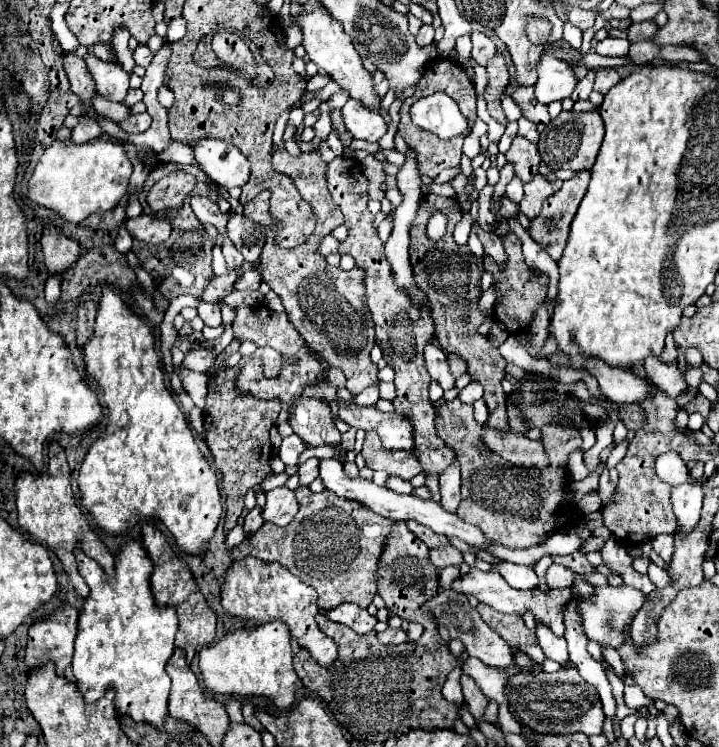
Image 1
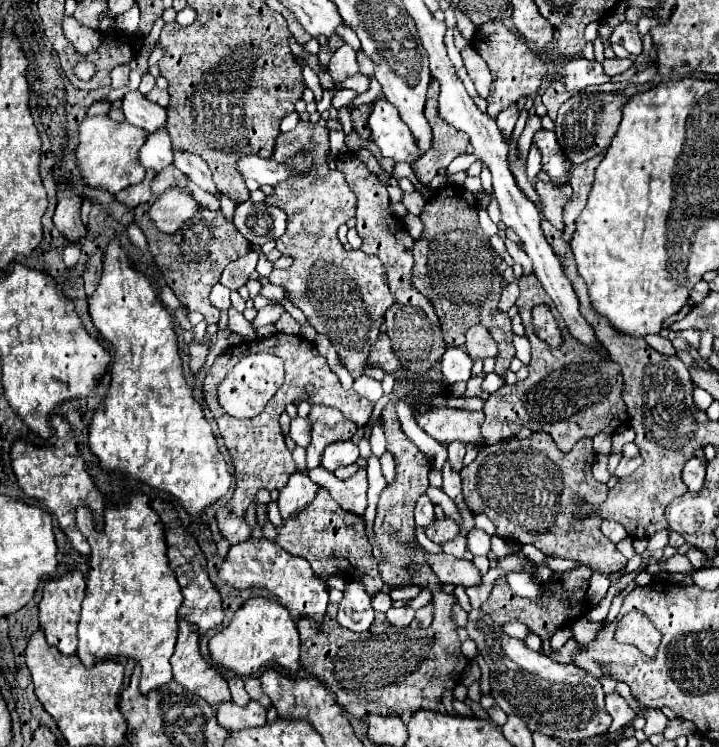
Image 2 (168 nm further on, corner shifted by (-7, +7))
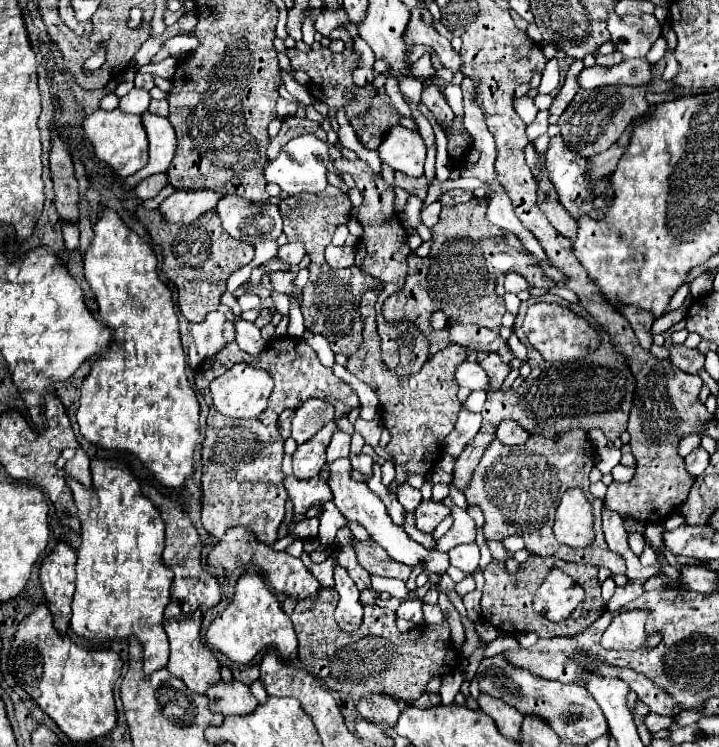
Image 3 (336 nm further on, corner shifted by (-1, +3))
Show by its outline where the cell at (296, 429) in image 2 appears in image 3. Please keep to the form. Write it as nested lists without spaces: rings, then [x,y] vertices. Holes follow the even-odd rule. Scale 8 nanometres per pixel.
[[[308,398],[300,408],[296,408],[292,416],[292,438],[302,444],[310,440],[318,430],[322,430],[328,422],[334,422],[334,406],[320,398]]]

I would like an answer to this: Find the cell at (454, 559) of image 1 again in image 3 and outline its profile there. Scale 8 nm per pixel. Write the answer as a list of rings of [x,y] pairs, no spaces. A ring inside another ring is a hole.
[[[422,500],[422,504],[418,504],[416,508],[416,526],[418,530],[426,532],[426,534],[432,534],[434,528],[450,514],[450,508],[444,504],[444,502],[438,502],[438,500]]]

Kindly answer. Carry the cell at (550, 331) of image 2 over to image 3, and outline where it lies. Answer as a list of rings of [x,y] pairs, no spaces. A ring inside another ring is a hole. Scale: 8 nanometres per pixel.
[[[548,302],[532,304],[526,312],[522,330],[528,336],[530,344],[550,362],[566,362],[566,360],[582,358],[594,352],[594,348],[598,348],[600,344],[600,332],[586,318],[578,316],[568,306],[560,306],[560,304],[548,304]]]

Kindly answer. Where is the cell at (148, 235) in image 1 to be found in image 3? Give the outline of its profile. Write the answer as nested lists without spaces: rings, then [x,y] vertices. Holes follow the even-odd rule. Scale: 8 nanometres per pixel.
[[[202,188],[202,190],[176,190],[170,198],[166,198],[162,202],[162,206],[158,208],[164,216],[164,220],[168,222],[182,222],[182,224],[190,224],[194,222],[198,216],[202,216],[208,210],[214,210],[218,200],[222,196],[218,196],[218,192]]]

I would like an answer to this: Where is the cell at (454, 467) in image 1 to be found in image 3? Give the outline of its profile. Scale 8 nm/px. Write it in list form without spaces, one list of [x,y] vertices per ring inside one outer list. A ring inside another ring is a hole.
[[[466,408],[460,410],[458,414],[458,422],[454,426],[454,430],[446,436],[444,440],[444,450],[450,454],[450,456],[458,456],[462,454],[464,446],[476,436],[476,432],[480,430],[480,422],[482,422],[482,414],[478,412],[470,412]]]

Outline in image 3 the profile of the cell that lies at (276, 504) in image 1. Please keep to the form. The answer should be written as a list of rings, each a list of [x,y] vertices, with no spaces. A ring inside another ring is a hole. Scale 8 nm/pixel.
[[[290,476],[284,480],[284,486],[288,490],[288,496],[294,502],[294,512],[298,514],[306,514],[312,506],[322,506],[324,502],[332,500],[330,486],[320,476],[308,480],[298,480]]]

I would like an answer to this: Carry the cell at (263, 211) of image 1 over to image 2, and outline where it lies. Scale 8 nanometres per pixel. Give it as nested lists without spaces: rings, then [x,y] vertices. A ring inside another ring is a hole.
[[[300,120],[292,132],[276,138],[272,158],[276,162],[288,162],[296,152],[312,152],[312,172],[276,184],[274,192],[264,200],[288,216],[288,228],[276,240],[276,250],[292,258],[290,268],[272,270],[268,278],[288,292],[290,302],[304,312],[308,324],[318,334],[328,336],[352,378],[360,378],[368,368],[368,348],[378,340],[384,312],[394,304],[394,296],[388,290],[386,270],[380,258],[364,252],[346,252],[336,238],[338,226],[354,218],[356,198],[344,176],[338,170],[330,170],[328,128]]]

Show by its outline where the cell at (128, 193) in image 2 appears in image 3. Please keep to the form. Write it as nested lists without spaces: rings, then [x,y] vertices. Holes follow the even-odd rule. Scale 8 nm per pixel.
[[[152,174],[148,178],[144,178],[138,186],[136,186],[136,194],[142,198],[142,200],[148,200],[148,198],[154,198],[164,186],[168,186],[168,174]]]

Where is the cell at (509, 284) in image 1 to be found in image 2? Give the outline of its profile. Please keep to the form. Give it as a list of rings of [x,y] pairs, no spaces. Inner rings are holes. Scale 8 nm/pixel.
[[[534,274],[524,276],[520,282],[520,296],[516,300],[518,314],[524,322],[526,336],[532,342],[532,357],[528,364],[528,378],[514,386],[504,384],[500,390],[490,394],[484,404],[486,420],[482,424],[482,436],[486,444],[512,438],[520,428],[544,430],[554,440],[562,452],[568,452],[580,438],[594,436],[598,432],[612,434],[620,424],[628,422],[626,406],[622,400],[622,372],[612,360],[602,360],[592,348],[576,342],[566,329],[566,325],[542,284]],[[548,304],[562,332],[560,348],[548,348],[532,330],[532,308]]]

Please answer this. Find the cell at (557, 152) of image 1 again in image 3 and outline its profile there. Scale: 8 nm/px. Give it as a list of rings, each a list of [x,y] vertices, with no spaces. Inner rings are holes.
[[[626,84],[580,90],[558,120],[558,126],[562,130],[562,138],[564,138],[566,146],[572,152],[576,152],[580,156],[588,156],[588,158],[608,150],[624,134],[624,130],[628,128],[628,124],[632,120],[636,120],[648,112],[650,104],[644,96],[646,92],[648,90],[642,86],[634,88],[634,86],[626,86]]]

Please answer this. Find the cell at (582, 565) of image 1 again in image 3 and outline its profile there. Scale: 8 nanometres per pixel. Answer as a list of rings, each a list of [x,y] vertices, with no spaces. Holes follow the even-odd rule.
[[[574,430],[574,432],[566,432],[566,436],[558,436],[558,440],[554,438],[544,438],[540,434],[530,434],[530,438],[526,440],[526,444],[522,446],[506,446],[500,440],[492,440],[480,460],[480,464],[474,470],[474,478],[470,482],[470,486],[466,488],[464,496],[468,500],[468,504],[478,504],[484,512],[484,536],[486,540],[504,540],[512,534],[518,534],[524,538],[526,542],[526,550],[538,556],[556,556],[568,562],[580,562],[580,564],[592,564],[592,566],[606,566],[608,570],[612,570],[614,574],[624,574],[626,572],[626,564],[622,560],[622,556],[618,556],[616,552],[610,552],[602,530],[600,528],[600,508],[602,508],[602,500],[594,498],[588,490],[590,480],[588,480],[588,472],[594,466],[594,446],[588,440],[588,434],[582,430]],[[568,488],[580,488],[584,490],[584,494],[588,496],[588,500],[594,506],[594,514],[596,514],[596,540],[588,546],[588,562],[584,562],[584,550],[586,548],[570,548],[564,544],[558,544],[558,540],[554,540],[552,534],[552,524],[554,524],[554,512],[558,508],[558,500],[562,498],[564,490]]]

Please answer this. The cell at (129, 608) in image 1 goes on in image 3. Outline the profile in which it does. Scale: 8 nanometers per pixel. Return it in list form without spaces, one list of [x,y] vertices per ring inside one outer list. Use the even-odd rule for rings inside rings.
[[[92,458],[90,470],[90,488],[68,478],[82,524],[70,628],[92,644],[136,636],[144,646],[144,674],[150,676],[168,664],[162,614],[170,600],[174,572],[162,560],[164,520],[156,506],[142,496],[140,484],[124,460]]]

